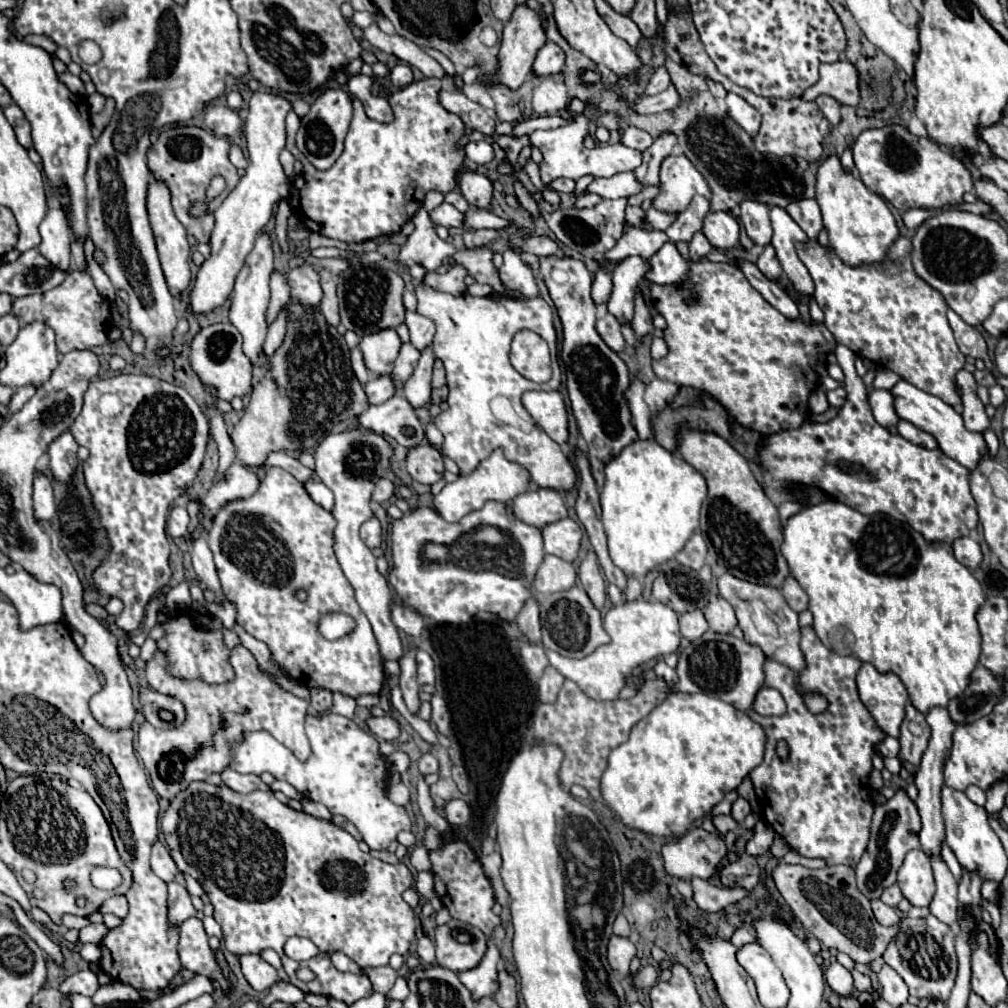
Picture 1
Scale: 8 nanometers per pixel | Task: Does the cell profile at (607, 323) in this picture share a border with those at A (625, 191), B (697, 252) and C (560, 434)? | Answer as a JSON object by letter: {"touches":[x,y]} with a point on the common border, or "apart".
{"A":"apart","B":"apart","C":"apart"}

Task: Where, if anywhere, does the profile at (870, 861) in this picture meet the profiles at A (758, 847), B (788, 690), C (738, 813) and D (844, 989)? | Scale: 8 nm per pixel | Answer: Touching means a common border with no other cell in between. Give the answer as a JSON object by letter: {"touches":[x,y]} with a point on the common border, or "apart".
{"A":"apart","B":{"touches":[869,838]},"C":"apart","D":"apart"}

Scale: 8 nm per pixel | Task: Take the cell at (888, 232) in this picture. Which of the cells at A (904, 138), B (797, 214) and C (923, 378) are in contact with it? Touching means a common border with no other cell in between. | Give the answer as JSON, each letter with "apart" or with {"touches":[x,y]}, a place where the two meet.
{"A":{"touches":[871,189]},"B":{"touches":[820,212]},"C":{"touches":[862,265]}}

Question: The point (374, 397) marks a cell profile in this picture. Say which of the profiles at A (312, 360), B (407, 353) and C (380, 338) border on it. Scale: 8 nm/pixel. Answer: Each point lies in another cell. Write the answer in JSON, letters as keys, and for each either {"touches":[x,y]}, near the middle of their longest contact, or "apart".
{"A":{"touches":[366,395]},"B":{"touches":[393,384]},"C":{"touches":[381,375]}}

